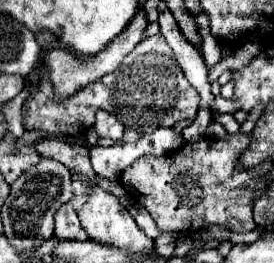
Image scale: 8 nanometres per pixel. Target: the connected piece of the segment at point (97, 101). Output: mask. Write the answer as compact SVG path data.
M162 35L142 39L132 53L120 63L120 67L102 77L100 81L84 87L76 95L68 97L68 101L54 101L52 85L44 79L36 93L30 95L24 105L24 127L28 131L38 129L46 133L60 133L64 137L78 135L78 127L88 129L94 125L94 113L104 109L118 117L128 129L140 133L152 133L158 127L172 127L178 121L194 121L200 107L200 97L192 85L188 85L182 69L176 65L172 49L168 49Z

